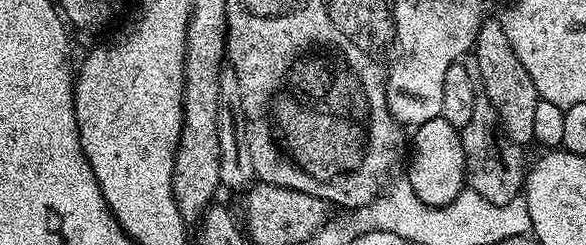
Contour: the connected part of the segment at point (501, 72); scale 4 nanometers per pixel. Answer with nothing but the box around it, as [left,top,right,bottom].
[475,20,539,146]

